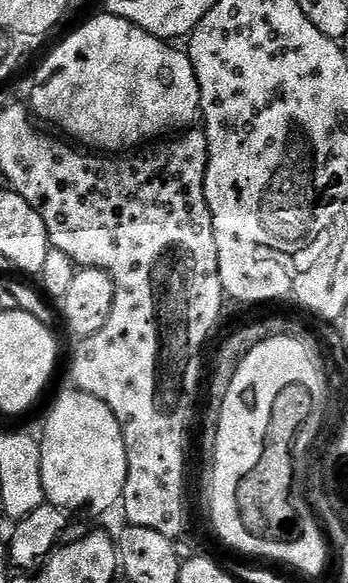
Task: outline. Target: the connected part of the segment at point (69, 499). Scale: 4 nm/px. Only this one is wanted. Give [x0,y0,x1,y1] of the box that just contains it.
[38,389,128,511]

